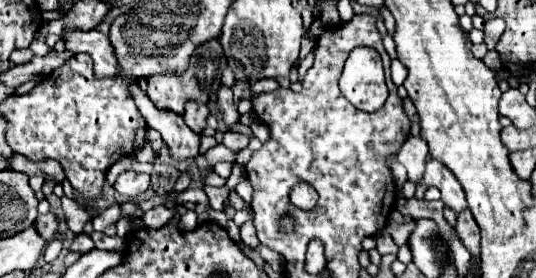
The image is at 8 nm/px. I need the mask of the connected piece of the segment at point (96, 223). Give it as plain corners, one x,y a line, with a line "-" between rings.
112,204
112,206
108,206
102,214
98,214
94,220
92,220
92,226
94,226
94,230
98,230
98,232
102,232
106,226
110,226
110,224
116,224
120,218
124,218
122,216
122,204

